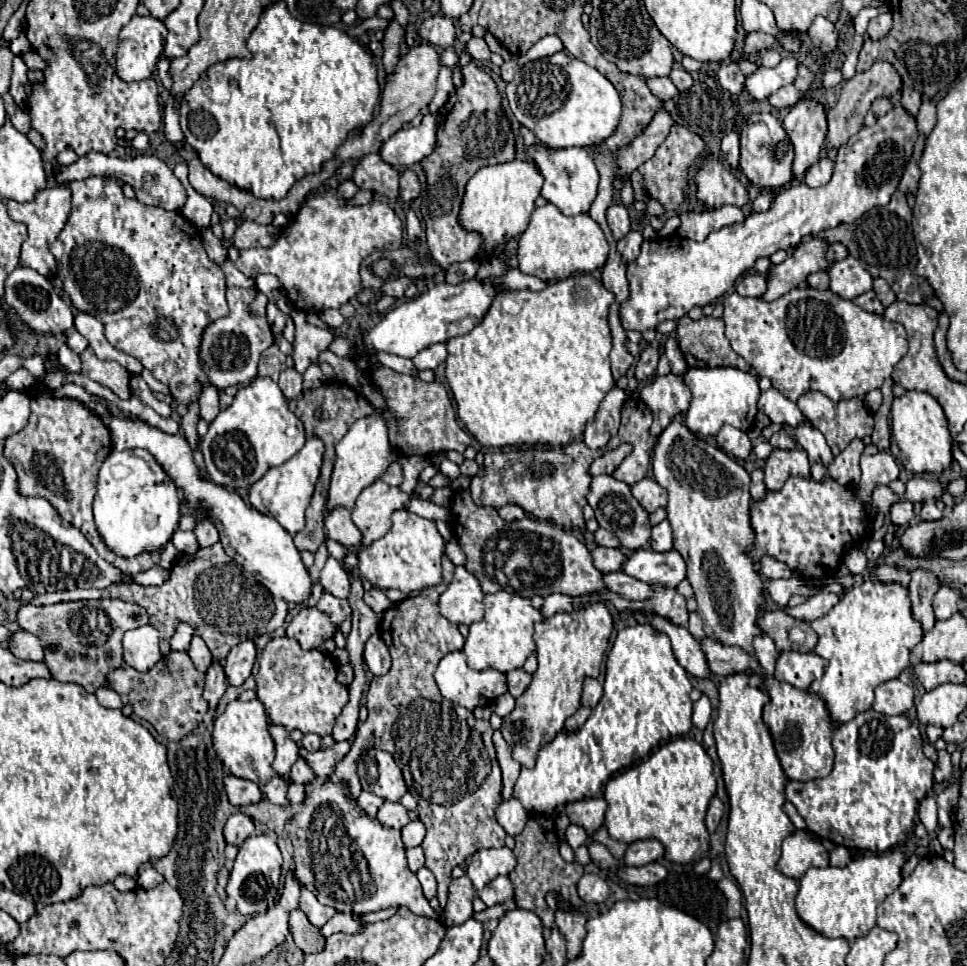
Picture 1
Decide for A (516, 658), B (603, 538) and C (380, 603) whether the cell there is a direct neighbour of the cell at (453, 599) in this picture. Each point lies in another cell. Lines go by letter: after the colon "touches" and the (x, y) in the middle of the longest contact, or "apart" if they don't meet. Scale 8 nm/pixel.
A: touches (482, 611)
B: apart
C: apart

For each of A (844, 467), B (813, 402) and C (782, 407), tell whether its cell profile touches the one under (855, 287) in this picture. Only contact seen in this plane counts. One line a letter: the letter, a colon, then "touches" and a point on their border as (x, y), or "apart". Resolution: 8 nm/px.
A: apart
B: apart
C: apart

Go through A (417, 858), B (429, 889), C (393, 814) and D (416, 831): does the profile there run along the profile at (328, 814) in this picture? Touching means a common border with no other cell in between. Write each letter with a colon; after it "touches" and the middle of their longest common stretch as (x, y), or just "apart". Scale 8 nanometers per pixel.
A: touches (407, 861)
B: touches (420, 886)
C: touches (385, 825)
D: touches (403, 840)

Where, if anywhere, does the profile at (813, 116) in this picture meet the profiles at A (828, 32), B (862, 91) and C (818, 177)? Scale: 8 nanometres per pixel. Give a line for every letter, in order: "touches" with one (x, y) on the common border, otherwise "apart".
A: apart
B: touches (826, 128)
C: touches (809, 167)

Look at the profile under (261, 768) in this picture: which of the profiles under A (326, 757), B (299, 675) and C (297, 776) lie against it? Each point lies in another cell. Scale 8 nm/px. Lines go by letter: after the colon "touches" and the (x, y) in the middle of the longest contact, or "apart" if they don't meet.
A: apart
B: touches (264, 707)
C: apart

